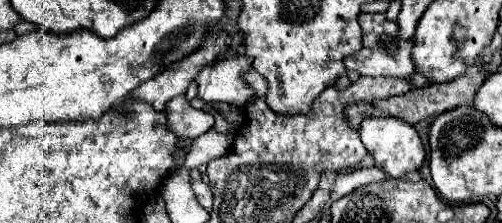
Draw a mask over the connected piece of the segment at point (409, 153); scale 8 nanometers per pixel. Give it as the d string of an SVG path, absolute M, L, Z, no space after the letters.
M366 118L360 124L360 138L366 146L366 150L374 156L376 166L388 174L390 178L404 178L408 172L418 172L420 166L426 160L426 150L424 144L418 136L418 132L414 130L412 124L396 120L396 118Z

